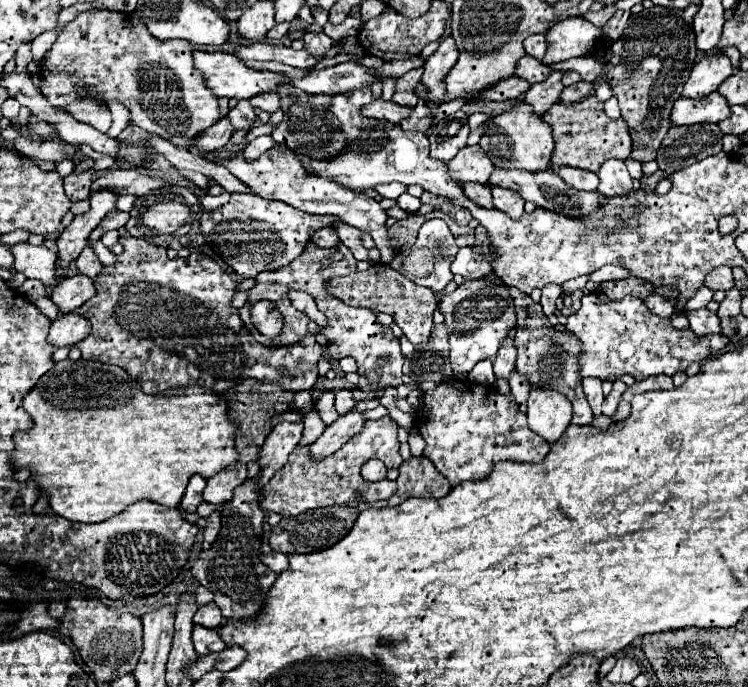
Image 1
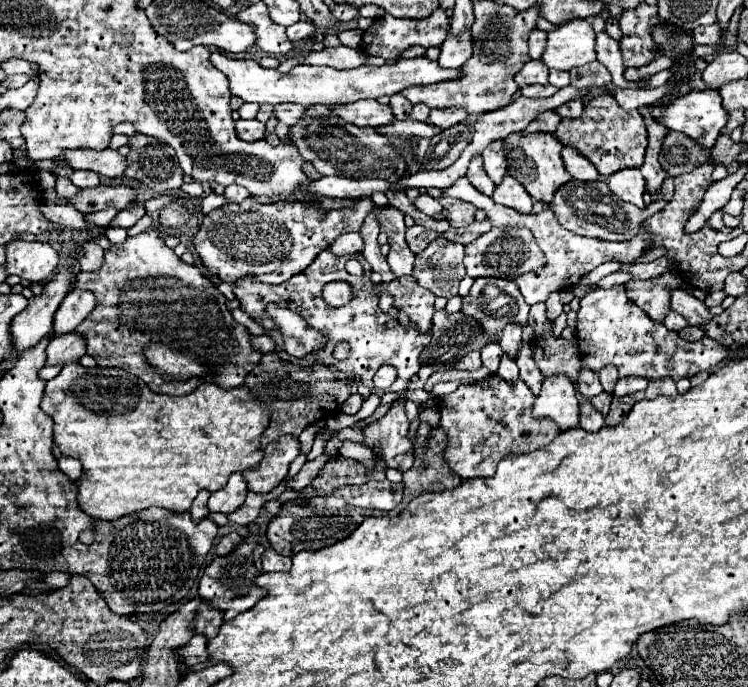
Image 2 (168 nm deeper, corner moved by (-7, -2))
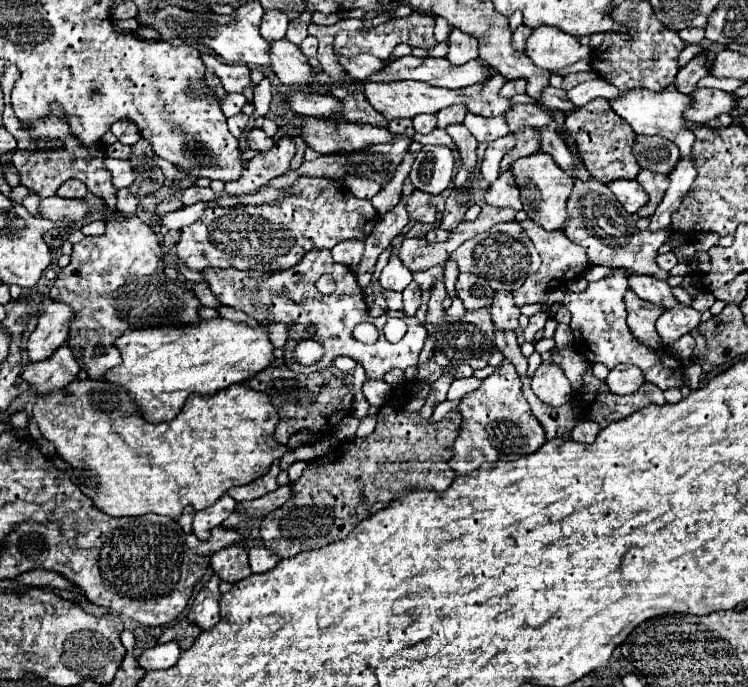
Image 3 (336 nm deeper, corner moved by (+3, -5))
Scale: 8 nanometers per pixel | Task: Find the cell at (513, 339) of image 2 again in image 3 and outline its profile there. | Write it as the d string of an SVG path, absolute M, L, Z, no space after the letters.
M496 292L490 304L492 322L500 326L500 330L518 330L518 316L520 310L514 304L510 292Z

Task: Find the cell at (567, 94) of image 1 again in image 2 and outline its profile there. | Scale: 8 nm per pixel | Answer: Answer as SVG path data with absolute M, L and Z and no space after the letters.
M586 95L560 105L556 111L560 113L560 117L578 117L582 113L582 109L584 109L584 103L586 103Z

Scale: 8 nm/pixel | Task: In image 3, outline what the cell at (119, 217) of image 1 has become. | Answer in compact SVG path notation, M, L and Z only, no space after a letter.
M128 188L118 190L118 212L120 212L122 216L134 216L136 206L138 206L138 202L136 202L136 198L130 194Z

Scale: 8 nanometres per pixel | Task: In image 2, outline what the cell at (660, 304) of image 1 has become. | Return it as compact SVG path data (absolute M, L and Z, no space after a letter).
M670 311L670 313L666 315L666 319L664 319L664 325L666 325L668 329L672 329L672 331L680 331L680 329L686 327L688 323L686 323L686 319L682 319L682 315L678 315L676 311Z

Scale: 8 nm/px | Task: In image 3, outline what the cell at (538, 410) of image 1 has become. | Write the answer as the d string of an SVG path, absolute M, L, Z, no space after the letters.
M540 364L532 376L532 392L552 408L562 406L572 398L572 386L558 364Z

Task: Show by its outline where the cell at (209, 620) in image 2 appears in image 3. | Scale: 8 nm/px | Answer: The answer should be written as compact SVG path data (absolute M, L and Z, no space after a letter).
M180 620L178 624L170 626L164 630L164 634L158 638L160 644L164 642L178 642L182 646L182 650L190 648L194 644L194 638L200 634L200 628L198 626L192 626L188 620Z

